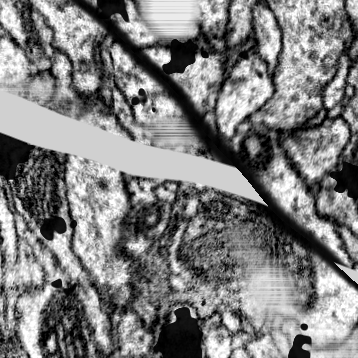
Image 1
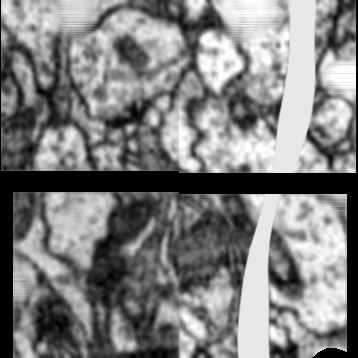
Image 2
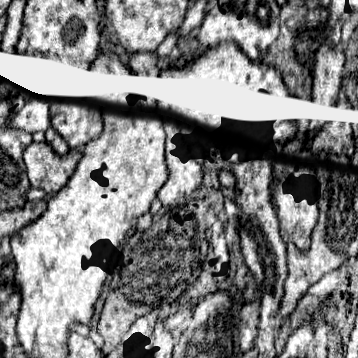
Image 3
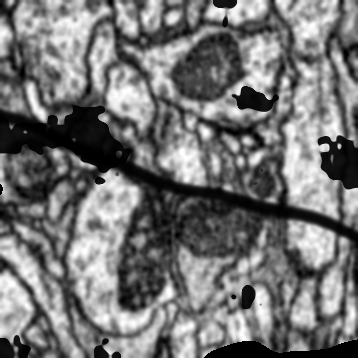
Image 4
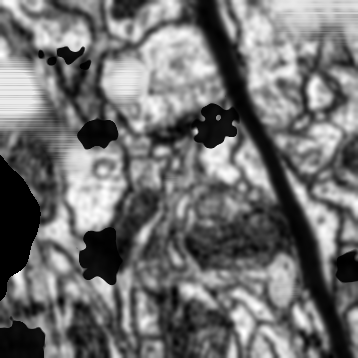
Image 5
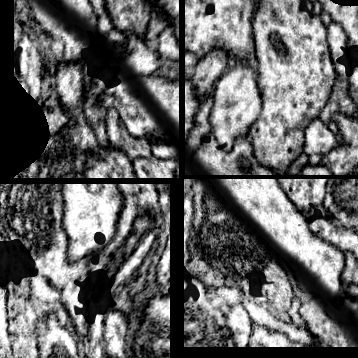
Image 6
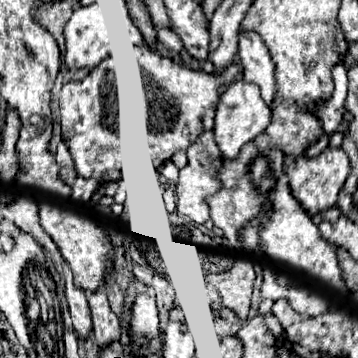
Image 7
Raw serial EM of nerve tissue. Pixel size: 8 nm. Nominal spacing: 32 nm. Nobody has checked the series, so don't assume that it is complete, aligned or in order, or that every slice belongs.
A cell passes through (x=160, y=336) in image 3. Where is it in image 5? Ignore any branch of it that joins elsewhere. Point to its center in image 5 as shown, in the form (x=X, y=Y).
(x=244, y=324)

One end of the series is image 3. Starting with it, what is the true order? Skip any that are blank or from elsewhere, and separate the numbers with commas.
3, 6, 5, 2, 1, 7, 4

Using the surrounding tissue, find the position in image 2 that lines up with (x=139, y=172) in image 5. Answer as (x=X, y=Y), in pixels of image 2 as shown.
(x=100, y=160)

